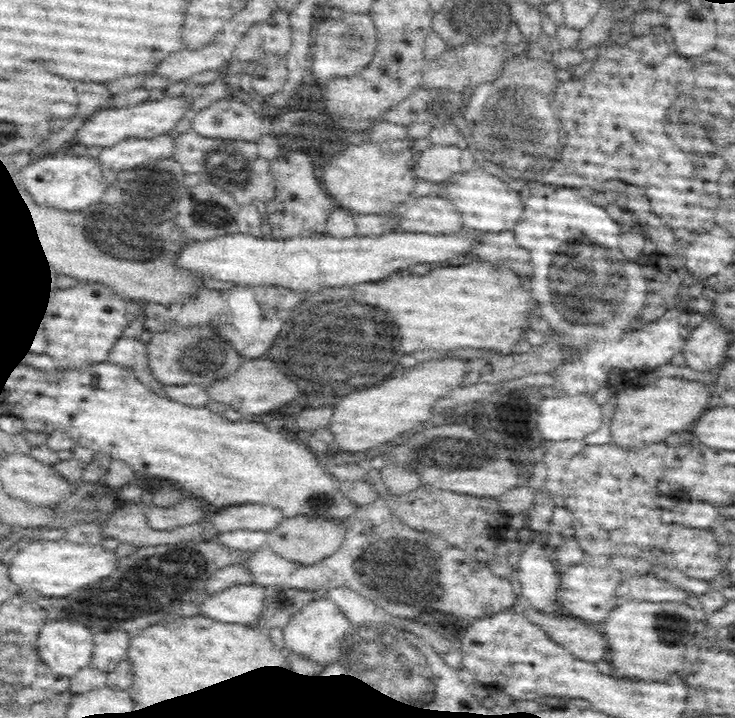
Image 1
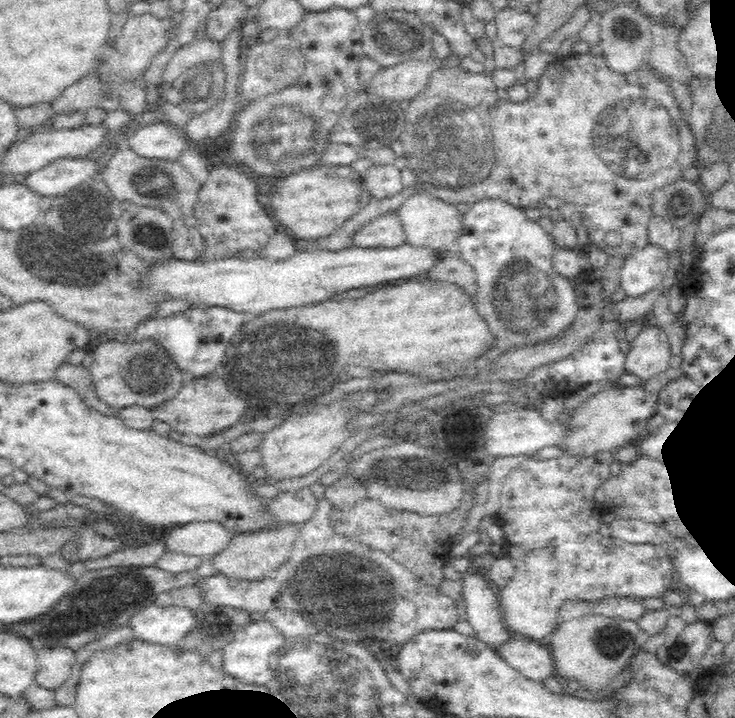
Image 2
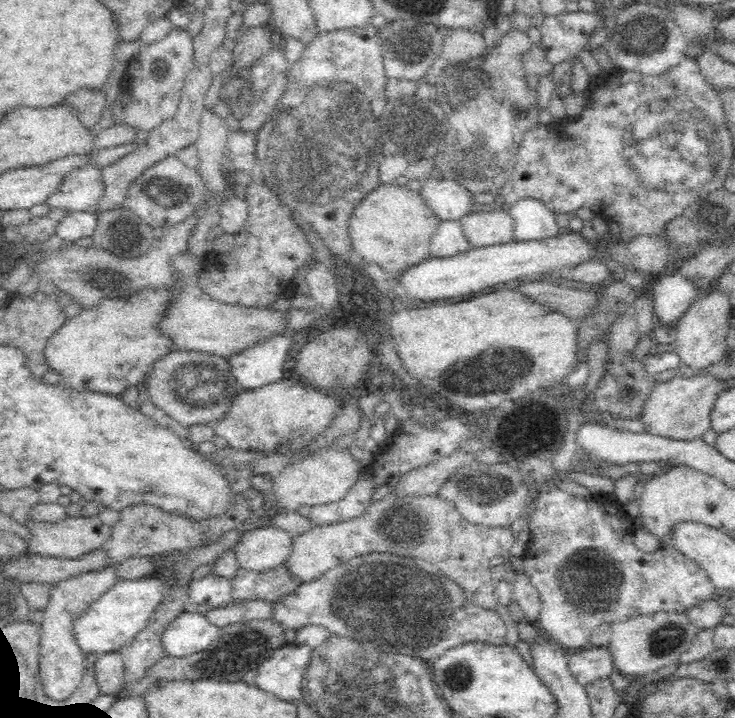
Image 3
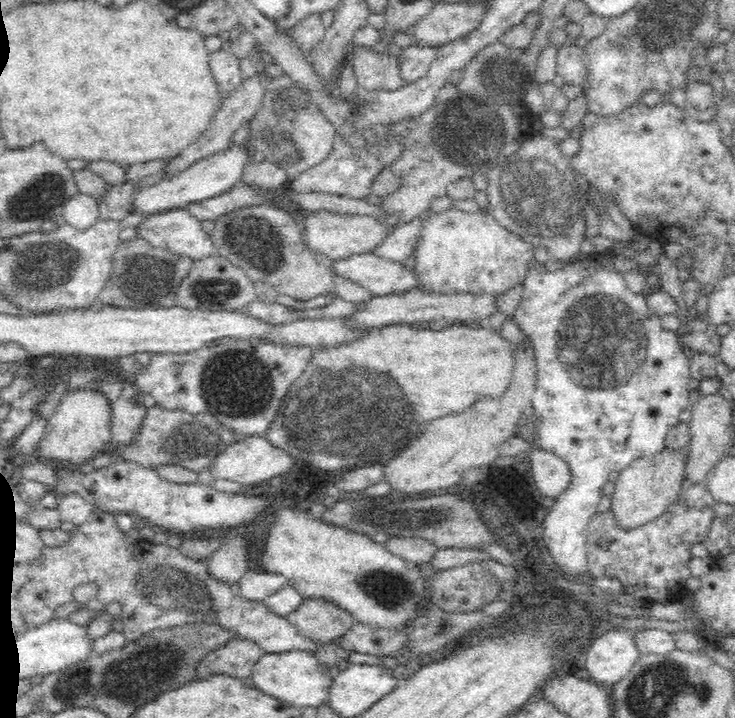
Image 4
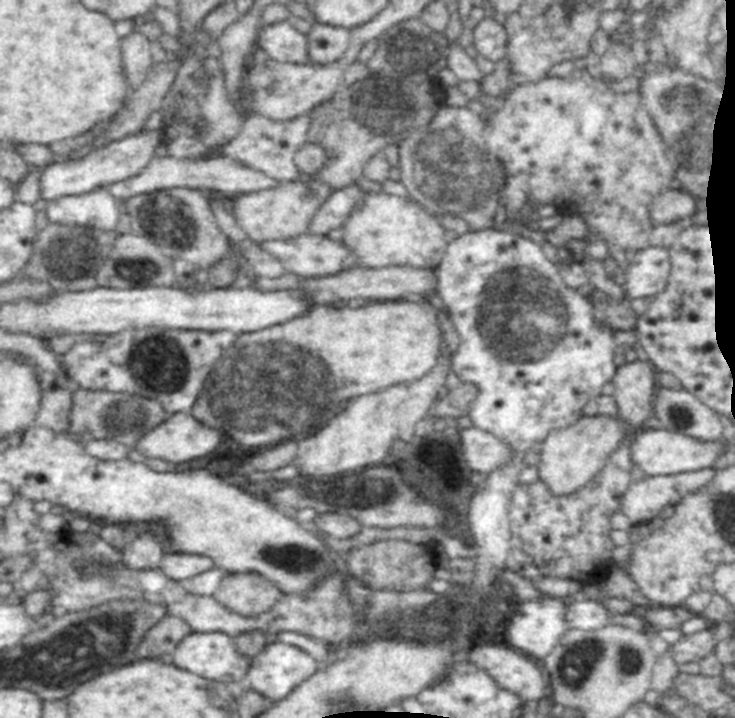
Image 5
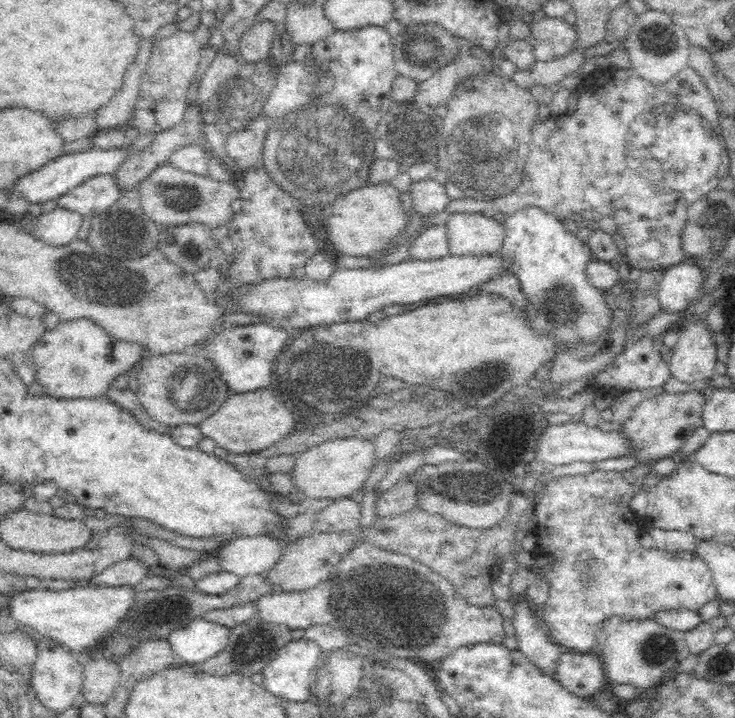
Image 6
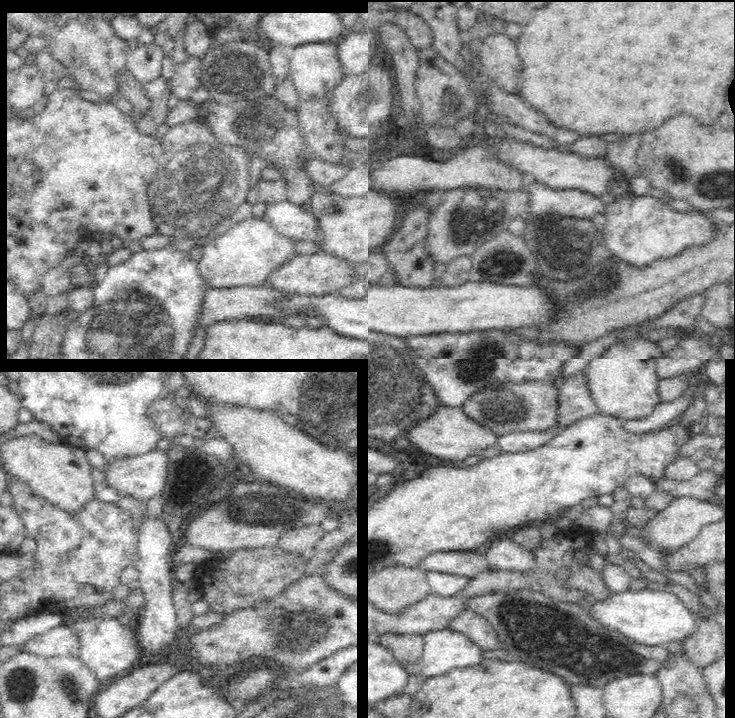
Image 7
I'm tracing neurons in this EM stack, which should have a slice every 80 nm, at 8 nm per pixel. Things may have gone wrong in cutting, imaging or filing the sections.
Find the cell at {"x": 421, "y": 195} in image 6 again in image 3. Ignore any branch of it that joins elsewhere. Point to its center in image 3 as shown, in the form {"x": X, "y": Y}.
{"x": 451, "y": 201}

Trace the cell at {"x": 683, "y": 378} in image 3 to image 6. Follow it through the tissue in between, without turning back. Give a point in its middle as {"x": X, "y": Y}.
{"x": 660, "y": 425}

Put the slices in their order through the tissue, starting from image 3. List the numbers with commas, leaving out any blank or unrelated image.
3, 6, 2, 1, 7, 5, 4

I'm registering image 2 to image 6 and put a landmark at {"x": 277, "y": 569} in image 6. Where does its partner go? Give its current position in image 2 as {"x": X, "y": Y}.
{"x": 234, "y": 551}

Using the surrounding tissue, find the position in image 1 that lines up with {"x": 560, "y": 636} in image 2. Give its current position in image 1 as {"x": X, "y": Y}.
{"x": 619, "y": 618}

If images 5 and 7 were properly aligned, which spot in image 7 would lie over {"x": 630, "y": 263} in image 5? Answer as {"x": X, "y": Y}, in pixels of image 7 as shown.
{"x": 18, "y": 292}

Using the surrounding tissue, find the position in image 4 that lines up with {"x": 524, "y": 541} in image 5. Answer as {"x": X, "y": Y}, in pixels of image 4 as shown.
{"x": 601, "y": 565}

